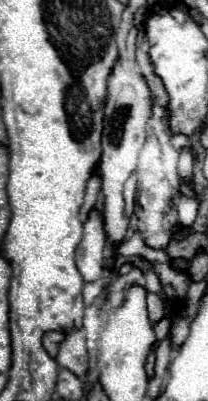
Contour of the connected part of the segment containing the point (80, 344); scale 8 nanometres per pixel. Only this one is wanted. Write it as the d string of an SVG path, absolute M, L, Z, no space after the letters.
M77 330L77 332L67 334L67 338L63 340L55 360L61 368L67 368L75 376L83 378L89 370L89 358L87 358L87 348L85 348L85 332Z

